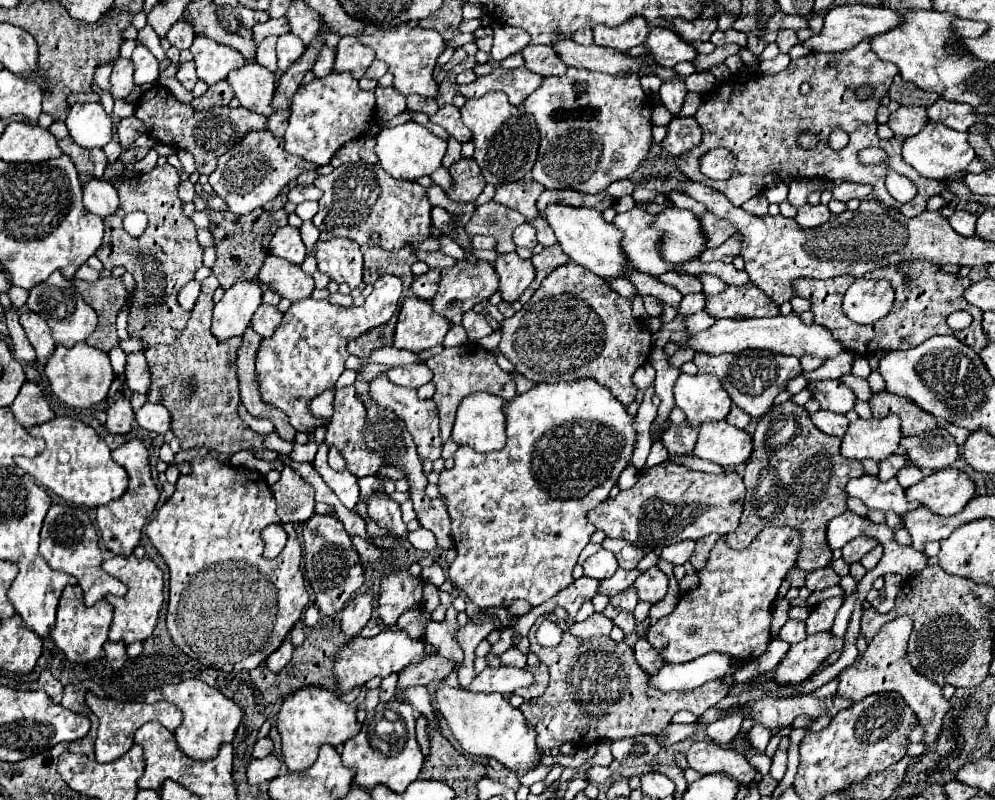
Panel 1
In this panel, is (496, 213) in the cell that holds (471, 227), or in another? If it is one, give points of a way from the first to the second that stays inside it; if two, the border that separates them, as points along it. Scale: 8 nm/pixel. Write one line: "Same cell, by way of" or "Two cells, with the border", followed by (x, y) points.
Same cell, by way of (485, 227)

